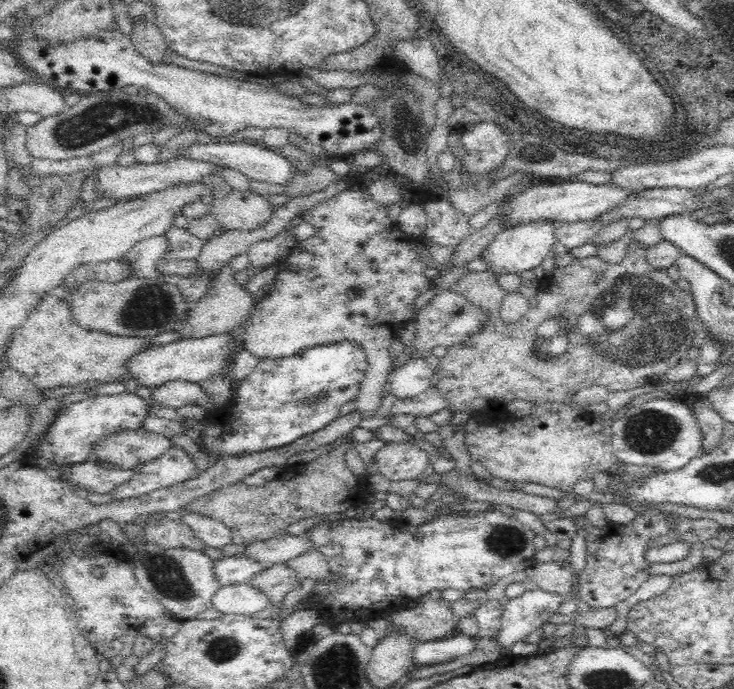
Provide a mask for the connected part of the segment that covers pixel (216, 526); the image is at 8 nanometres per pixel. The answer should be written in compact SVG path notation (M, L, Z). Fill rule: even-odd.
M185 509L180 513L183 516L180 522L188 525L205 547L222 551L224 546L233 544L232 531L223 522Z

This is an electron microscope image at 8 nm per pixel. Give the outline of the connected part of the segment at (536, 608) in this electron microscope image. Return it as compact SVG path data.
M542 588L528 590L522 595L509 599L503 608L500 634L497 642L503 646L505 655L511 654L510 648L524 637L559 613L563 599L556 592Z

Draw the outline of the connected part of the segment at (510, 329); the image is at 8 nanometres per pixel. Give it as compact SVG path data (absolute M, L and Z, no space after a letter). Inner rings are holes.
M633 238L629 242L621 262L610 263L596 255L578 259L566 267L559 267L554 275L541 276L539 291L529 300L528 312L518 322L510 322L510 324L502 322L498 318L498 310L494 314L490 314L490 318L488 318L488 322L486 322L486 326L482 330L476 332L474 336L468 336L463 344L454 344L454 346L448 348L448 354L440 360L439 366L435 370L435 374L431 379L431 386L436 387L442 393L452 413L467 412L471 414L480 410L480 408L486 408L486 406L505 407L508 402L513 400L530 400L530 402L536 402L536 404L542 404L542 402L564 402L576 392L580 392L580 389L588 388L588 385L593 384L604 385L604 388L609 388L611 394L617 389L628 390L643 384L659 383L659 377L662 374L675 368L682 358L685 358L687 350L693 345L692 338L694 338L696 329L700 328L700 322L698 321L696 303L692 293L680 289L677 281L670 278L666 269L655 269L652 267L648 262L648 257L646 257L646 250L646 245L640 239ZM551 317L558 323L561 331L551 339L538 338L536 328L545 319Z

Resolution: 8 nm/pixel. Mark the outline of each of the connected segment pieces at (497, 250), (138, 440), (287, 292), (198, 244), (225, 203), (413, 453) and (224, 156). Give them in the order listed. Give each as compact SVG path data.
M534 220L528 224L516 224L496 235L496 238L483 250L484 257L490 261L490 268L496 274L503 272L524 272L524 270L537 270L546 258L550 256L550 250L556 246L556 230L559 224L551 220Z
M124 430L94 446L92 457L110 467L128 469L162 456L173 443L168 437L142 430Z
M344 189L343 191L337 192L334 196L327 198L326 200L320 201L320 204L316 204L314 208L301 213L301 218L305 223L308 223L314 227L314 234L304 241L300 241L285 257L282 261L278 263L278 276L274 280L272 288L261 298L255 309L253 310L251 319L246 324L246 332L242 336L244 342L244 348L250 350L250 352L258 357L262 358L286 358L288 356L294 356L298 351L303 351L305 348L314 345L332 344L340 342L342 340L350 340L356 342L360 345L360 348L364 349L364 353L367 355L367 360L369 367L364 374L364 380L362 380L362 386L360 386L360 394L356 397L354 401L354 410L359 412L362 419L374 418L378 415L378 410L380 410L380 404L382 404L382 399L386 394L388 394L388 388L390 386L390 376L393 372L395 360L394 356L390 354L390 348L392 344L396 344L396 340L400 340L400 333L404 332L404 328L414 322L417 318L417 310L414 307L414 300L420 296L423 292L426 292L431 288L430 284L432 279L429 279L424 275L427 268L422 256L430 253L434 253L432 249L432 244L437 246L452 246L455 248L471 233L471 229L468 223L468 217L466 215L456 211L449 204L447 200L443 197L439 198L436 202L427 202L424 211L427 215L427 228L424 232L419 235L408 234L401 230L401 227L396 221L391 220L387 212L387 206L382 205L380 202L375 201L370 194L366 191Z
M173 228L164 234L167 237L167 245L163 260L196 259L200 254L204 241L196 238L184 228Z
M233 189L228 196L216 198L212 203L210 212L226 230L252 232L265 228L275 210L267 197L252 191Z
M390 442L373 456L379 473L390 481L418 478L434 459L426 446L414 443Z
M214 142L210 144L195 143L191 148L185 149L182 158L192 158L224 165L232 170L245 174L249 179L272 184L288 184L296 176L296 167L286 158L283 158L275 150L258 147L245 142Z

